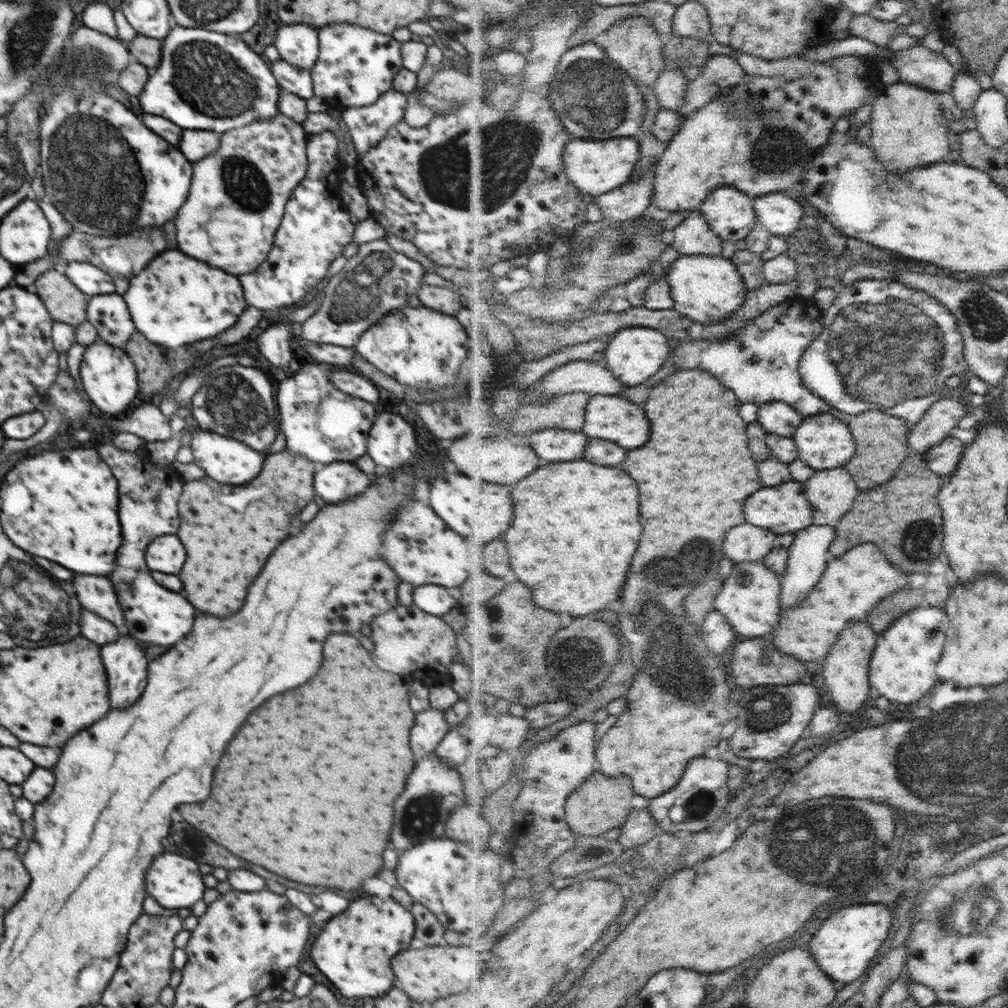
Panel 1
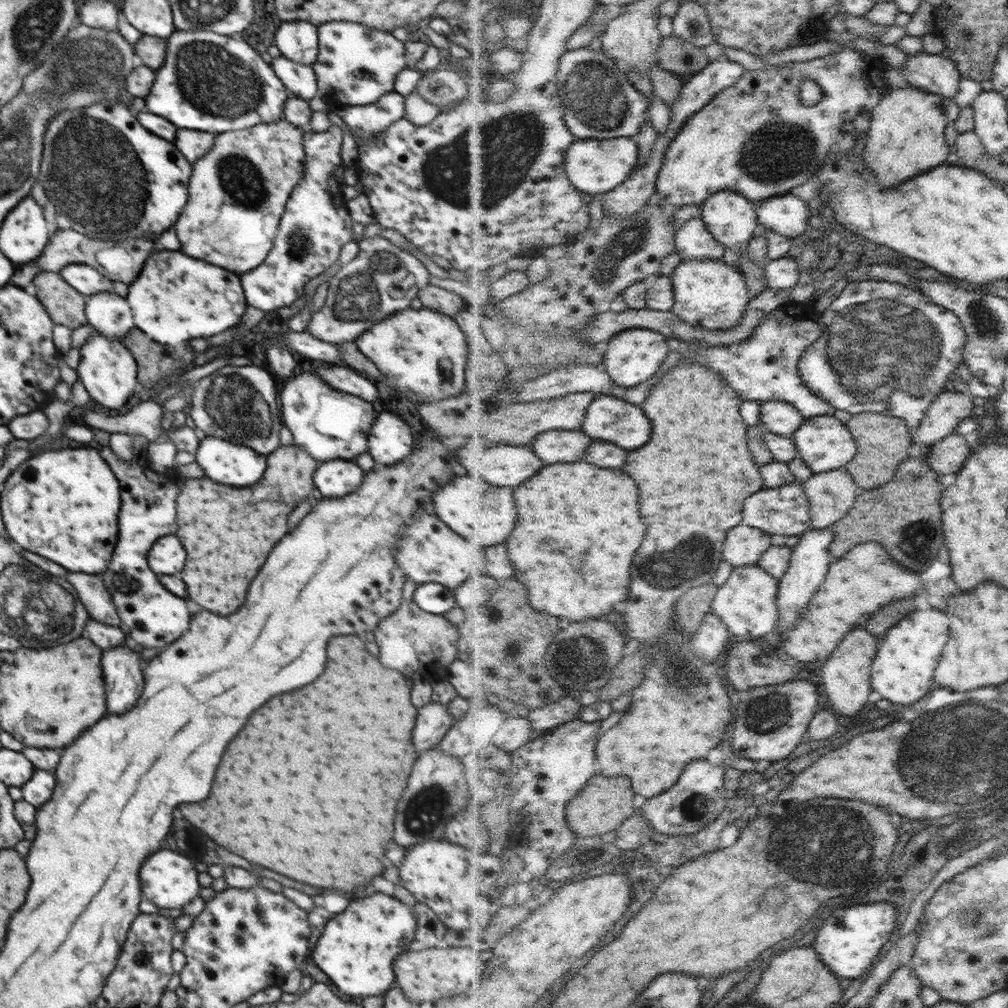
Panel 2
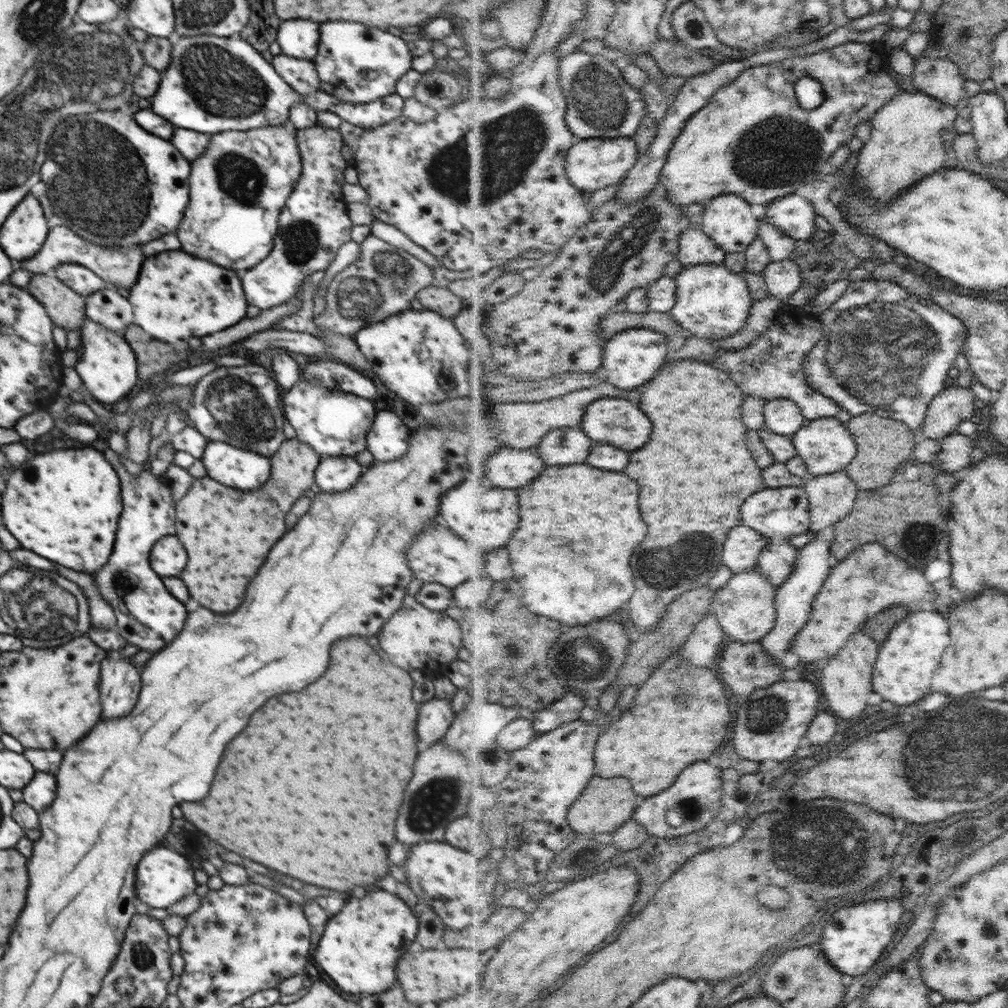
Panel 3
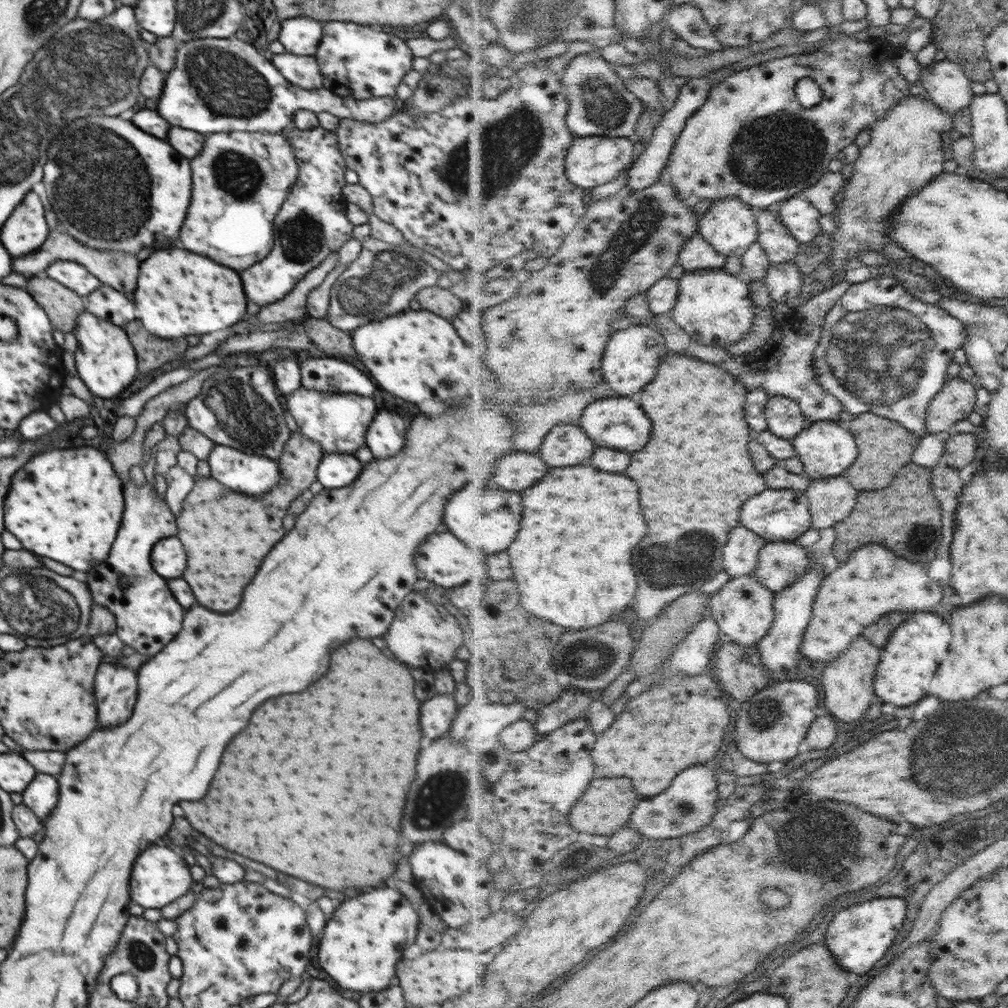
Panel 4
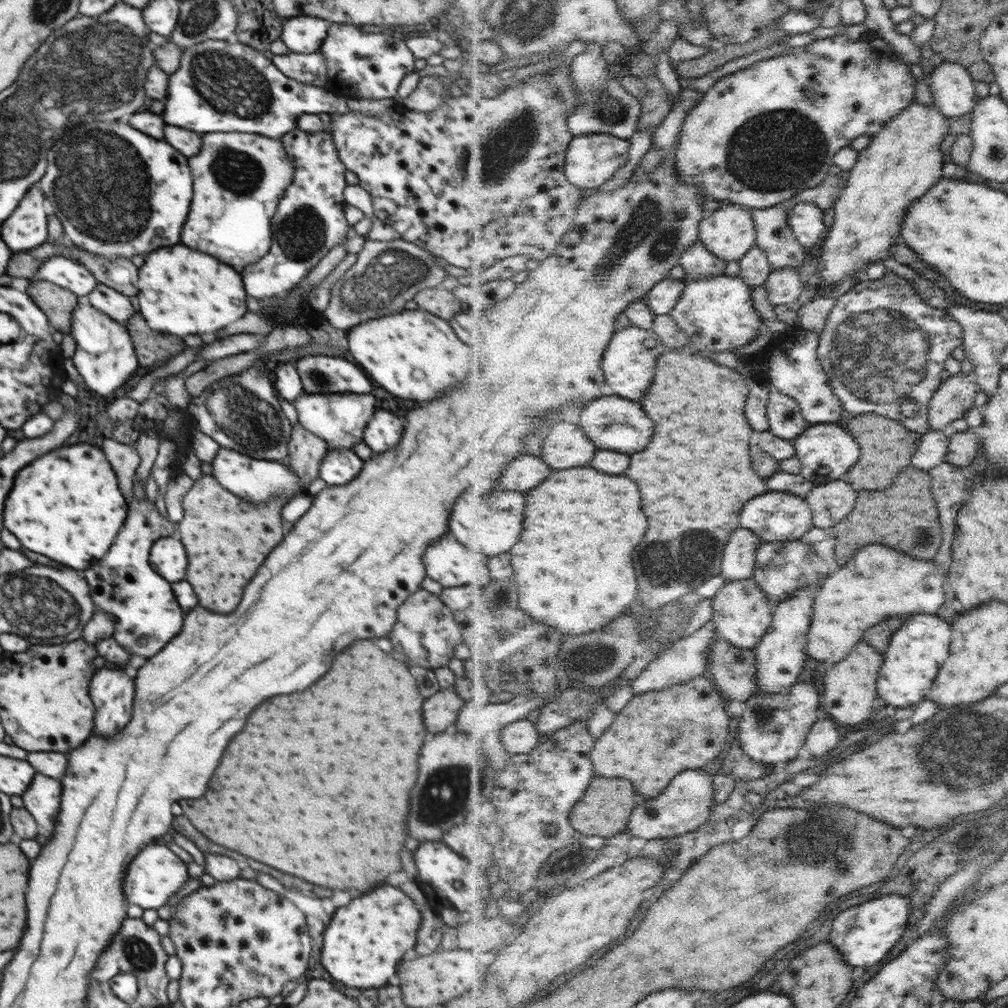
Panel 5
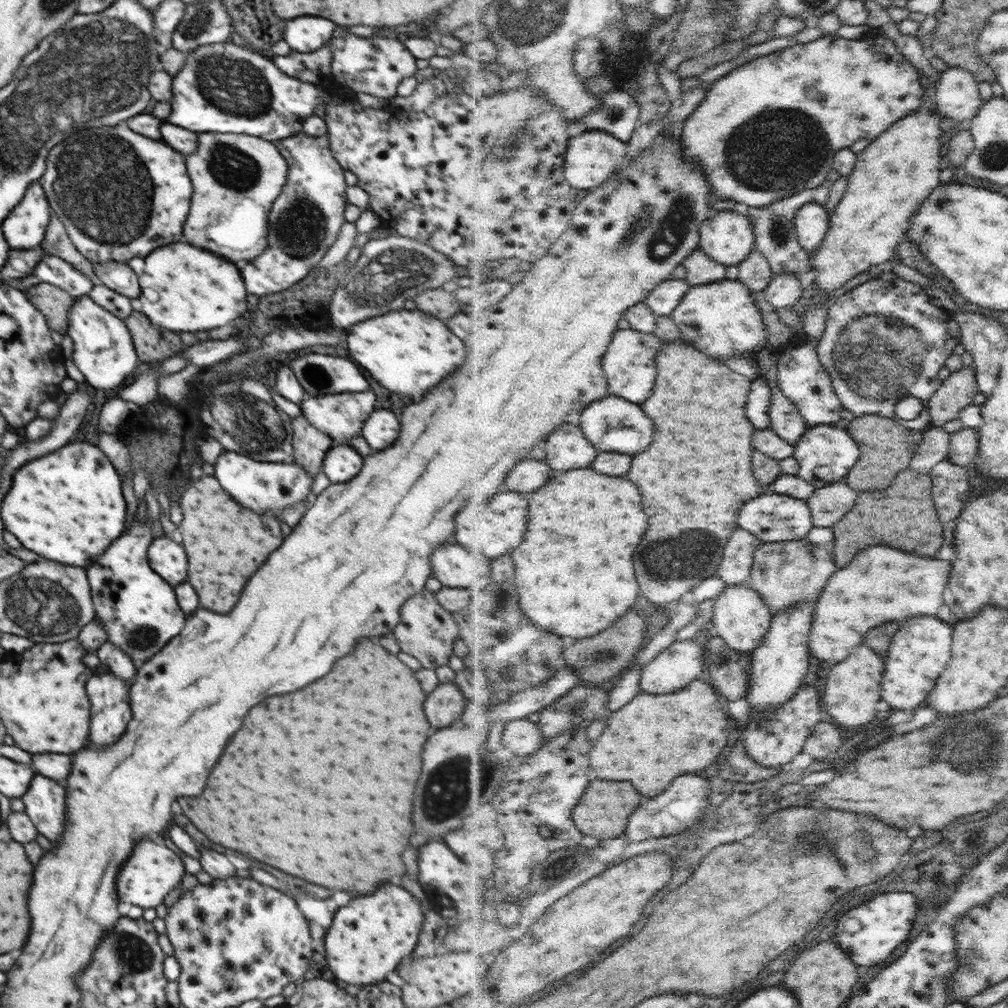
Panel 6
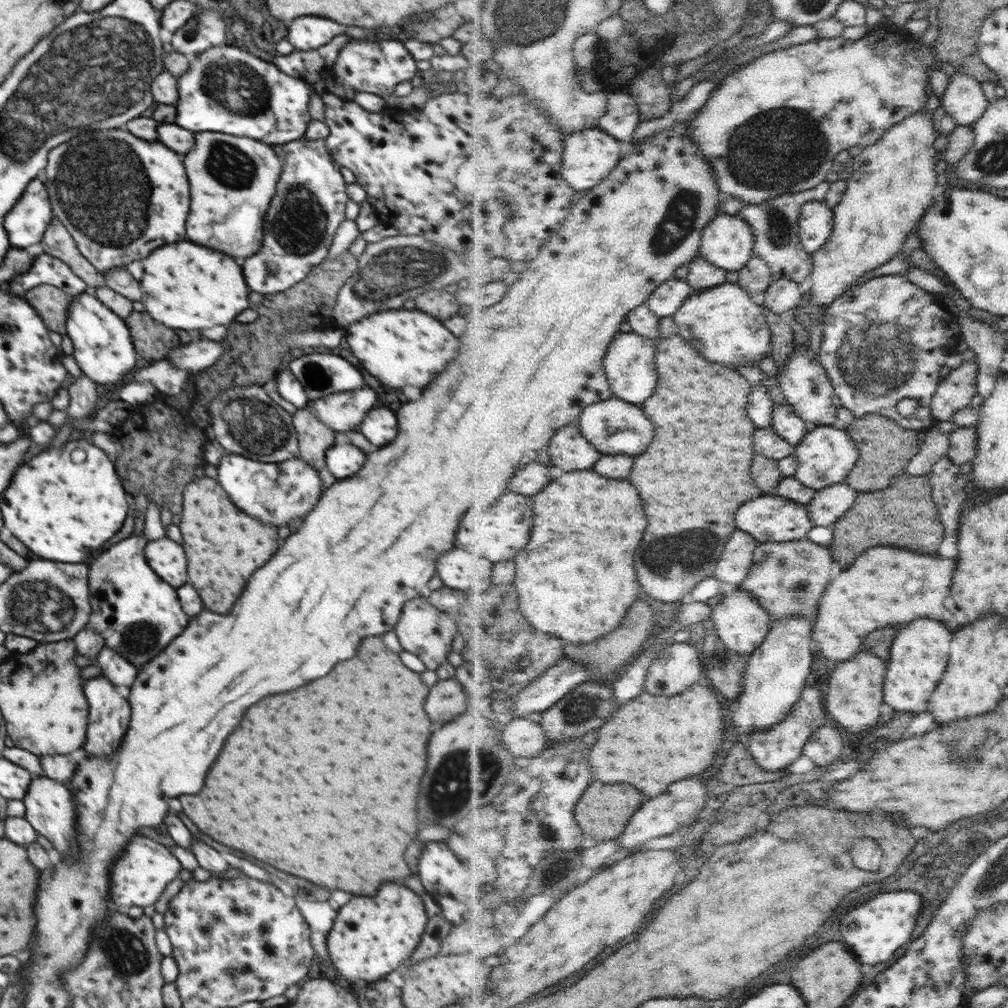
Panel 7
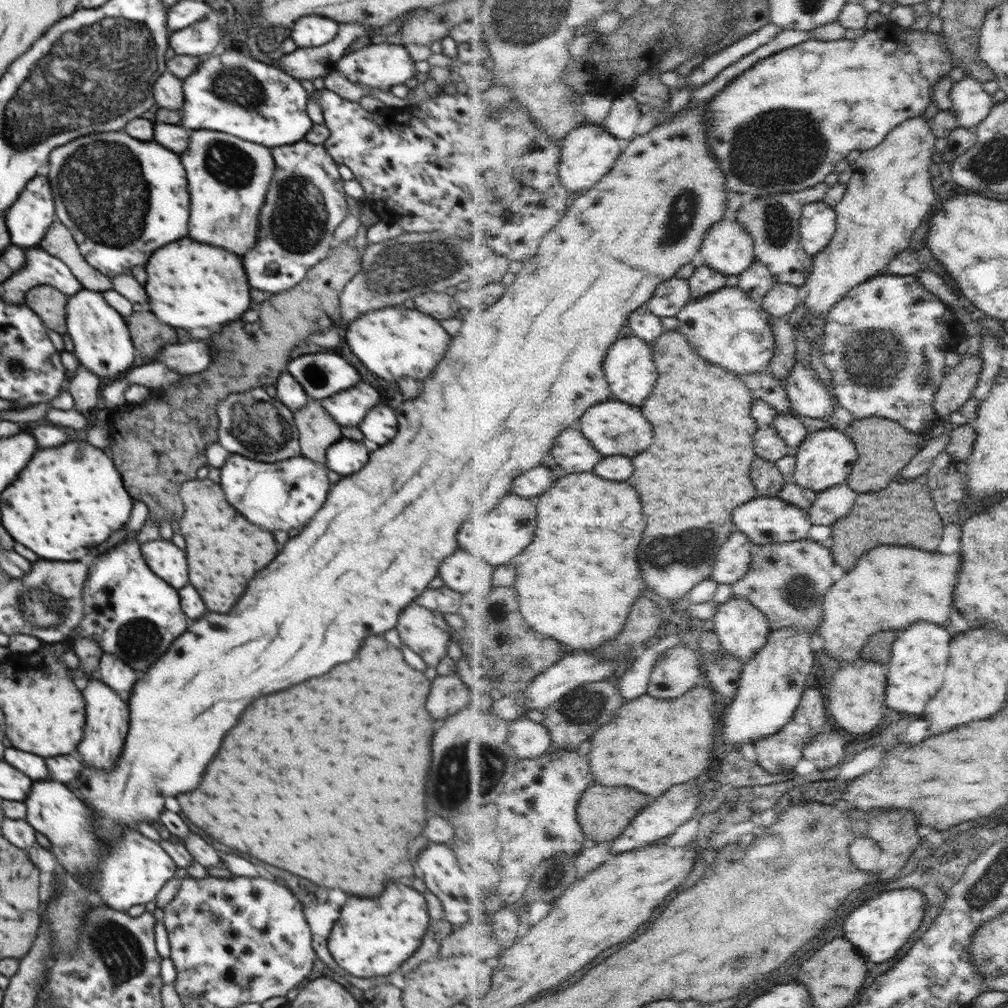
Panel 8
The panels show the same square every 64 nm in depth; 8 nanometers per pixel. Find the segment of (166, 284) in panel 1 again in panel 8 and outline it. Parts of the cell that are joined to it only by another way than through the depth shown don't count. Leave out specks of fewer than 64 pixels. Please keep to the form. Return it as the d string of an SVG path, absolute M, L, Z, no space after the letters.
M190 238L158 248L146 264L150 312L174 328L208 328L240 318L250 306L250 284L240 258L224 248L198 244Z

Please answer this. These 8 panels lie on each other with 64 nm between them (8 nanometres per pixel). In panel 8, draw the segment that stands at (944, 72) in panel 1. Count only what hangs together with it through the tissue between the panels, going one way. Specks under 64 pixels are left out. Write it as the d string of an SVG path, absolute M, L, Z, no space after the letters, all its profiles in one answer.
M966 75L951 88L952 106L950 112L964 128L977 127L989 114L994 105L992 98L983 87L983 83Z

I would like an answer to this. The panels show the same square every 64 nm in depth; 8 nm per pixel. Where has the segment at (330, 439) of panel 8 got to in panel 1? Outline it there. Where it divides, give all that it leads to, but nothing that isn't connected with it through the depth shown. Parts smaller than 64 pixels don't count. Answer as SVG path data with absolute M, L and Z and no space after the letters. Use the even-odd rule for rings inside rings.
M284 449L281 452L265 455L260 474L254 481L244 486L228 486L208 476L192 482L183 482L183 491L177 500L178 514L180 514L178 538L182 540L188 556L184 568L180 570L180 580L184 584L186 598L194 604L194 608L220 618L240 610L254 576L258 576L258 572L266 564L266 558L272 554L278 542L288 538L290 518L293 518L297 512L301 512L313 500L315 491L313 476L316 469L317 465L304 455L295 455ZM230 510L234 512L236 518L228 516Z

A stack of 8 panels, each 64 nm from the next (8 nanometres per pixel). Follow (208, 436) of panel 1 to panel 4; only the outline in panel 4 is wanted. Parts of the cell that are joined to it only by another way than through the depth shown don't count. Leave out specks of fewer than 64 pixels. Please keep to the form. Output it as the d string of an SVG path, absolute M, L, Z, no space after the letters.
M222 444L215 445L207 462L214 480L234 492L242 492L242 494L250 494L250 496L261 496L270 492L274 486L280 485L280 481L283 479L278 461Z

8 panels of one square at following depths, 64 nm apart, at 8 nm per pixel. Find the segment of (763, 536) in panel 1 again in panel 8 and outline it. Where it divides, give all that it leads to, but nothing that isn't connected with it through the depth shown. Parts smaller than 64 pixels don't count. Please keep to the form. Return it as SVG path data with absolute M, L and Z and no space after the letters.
M735 530L730 537L730 542L726 543L719 552L718 562L715 564L713 578L722 584L740 583L749 574L750 567L753 566L753 548L757 546L755 542L742 530Z

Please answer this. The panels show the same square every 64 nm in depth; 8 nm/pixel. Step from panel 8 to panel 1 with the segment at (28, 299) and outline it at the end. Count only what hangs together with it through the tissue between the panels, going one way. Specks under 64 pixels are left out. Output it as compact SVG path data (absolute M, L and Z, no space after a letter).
M48 270L32 288L42 299L50 316L58 322L78 326L87 321L89 295L78 290L62 270Z

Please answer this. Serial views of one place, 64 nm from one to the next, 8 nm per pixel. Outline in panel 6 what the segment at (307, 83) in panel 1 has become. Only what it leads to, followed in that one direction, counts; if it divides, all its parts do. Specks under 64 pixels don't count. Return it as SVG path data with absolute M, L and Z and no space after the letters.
M326 43L312 52L291 50L285 56L274 55L272 61L284 74L320 86L322 80L331 75L332 57L332 47Z

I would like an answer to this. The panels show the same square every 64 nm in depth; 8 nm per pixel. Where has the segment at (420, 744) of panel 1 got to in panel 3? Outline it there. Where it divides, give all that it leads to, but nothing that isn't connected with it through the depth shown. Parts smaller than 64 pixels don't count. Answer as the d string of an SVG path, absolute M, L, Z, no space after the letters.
M436 698L420 706L420 714L418 714L420 742L432 744L432 742L438 742L442 736L446 738L447 730L456 716L450 707L450 701Z

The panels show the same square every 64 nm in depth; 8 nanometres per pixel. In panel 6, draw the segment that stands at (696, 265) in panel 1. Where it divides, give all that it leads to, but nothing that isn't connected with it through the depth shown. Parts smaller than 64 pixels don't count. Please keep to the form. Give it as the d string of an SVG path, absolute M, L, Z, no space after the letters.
M740 278L718 280L692 286L682 304L673 314L682 329L684 340L722 361L746 352L767 351L769 328L756 294Z

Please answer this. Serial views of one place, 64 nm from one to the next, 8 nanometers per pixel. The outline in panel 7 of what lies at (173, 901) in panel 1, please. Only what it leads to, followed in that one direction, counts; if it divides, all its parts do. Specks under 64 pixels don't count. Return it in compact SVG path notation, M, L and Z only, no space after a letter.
M134 836L134 840L130 840L130 844L128 844L128 848L124 848L124 852L118 856L118 860L114 862L114 864L110 864L110 900L116 904L113 906L115 908L119 906L141 906L144 908L145 906L150 906L151 904L155 904L155 902L159 899L159 896L164 892L164 889L170 882L172 882L176 877L179 876L179 872L183 869L183 866L180 864L180 861L172 854L171 850L168 850L166 846L160 846L160 844L156 844L154 840L150 840L150 838L144 838L144 836Z

